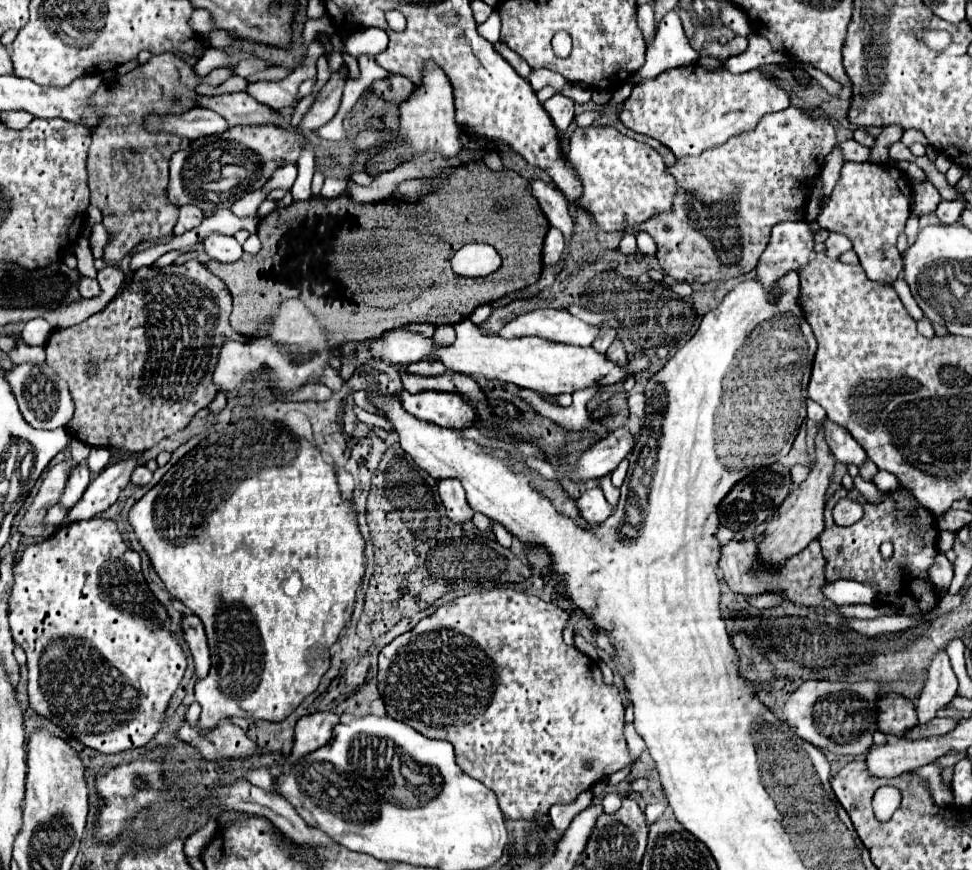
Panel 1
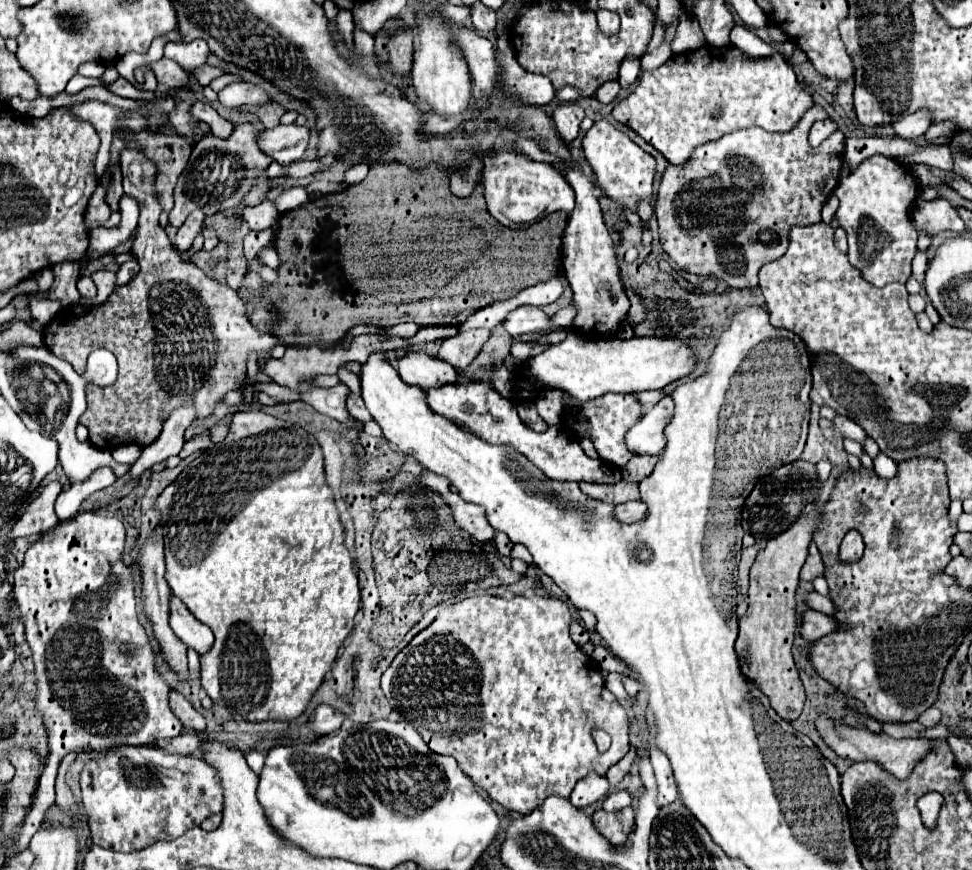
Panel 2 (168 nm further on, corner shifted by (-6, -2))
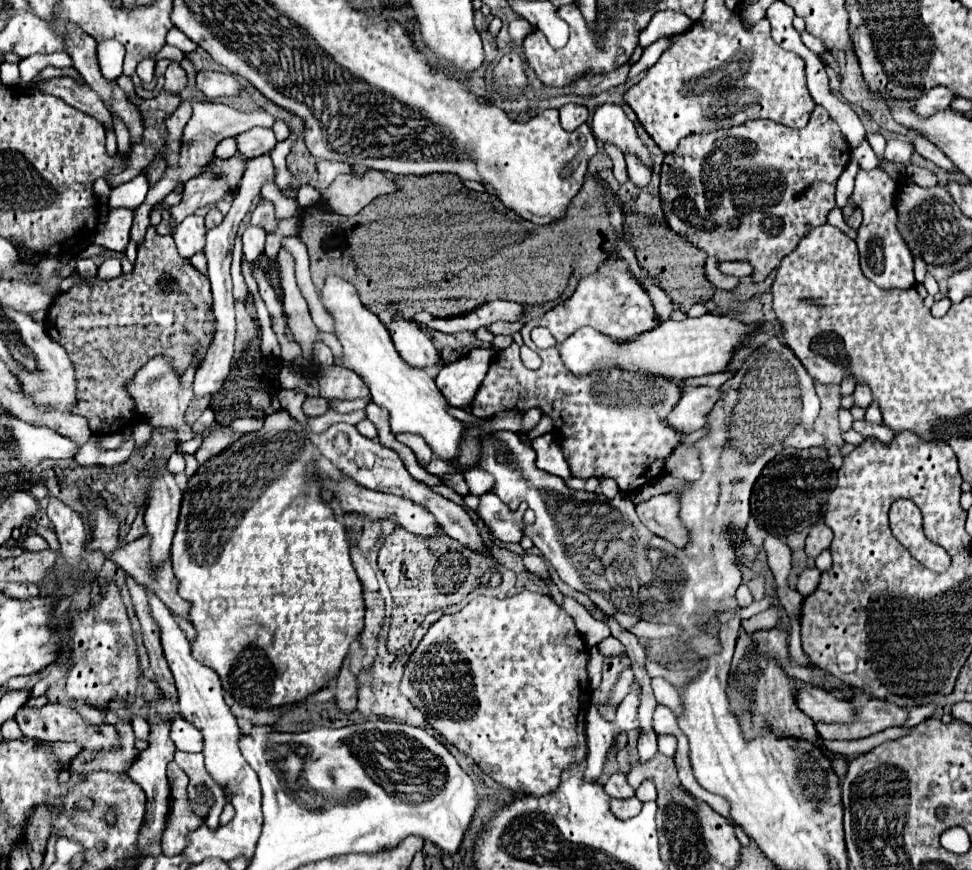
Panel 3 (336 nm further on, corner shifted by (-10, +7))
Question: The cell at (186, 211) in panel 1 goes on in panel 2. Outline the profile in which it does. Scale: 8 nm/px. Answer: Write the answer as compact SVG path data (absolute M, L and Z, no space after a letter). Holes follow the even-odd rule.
M193 211L193 213L187 217L187 221L179 227L173 247L175 247L179 253L187 251L187 249L191 247L193 239L201 233L201 227L203 227L203 213L201 213L201 211Z

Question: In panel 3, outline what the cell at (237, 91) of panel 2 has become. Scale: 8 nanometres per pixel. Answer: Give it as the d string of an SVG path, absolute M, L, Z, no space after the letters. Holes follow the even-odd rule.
M199 72L197 88L209 98L217 100L221 96L237 96L241 92L241 84L233 74L223 72Z

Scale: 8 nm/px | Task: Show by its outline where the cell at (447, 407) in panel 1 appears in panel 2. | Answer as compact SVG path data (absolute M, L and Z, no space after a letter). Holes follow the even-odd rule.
M471 381L467 385L451 383L437 389L427 389L427 401L435 413L447 417L455 425L471 433L477 433L485 441L513 445L519 453L531 459L553 481L589 481L589 483L607 483L607 485L621 481L621 473L617 467L613 467L611 473L611 469L603 465L603 461L589 459L583 453L581 445L569 433L563 435L559 425L549 427L545 433L535 433L533 429L523 425L515 405L509 399L501 397L489 383Z

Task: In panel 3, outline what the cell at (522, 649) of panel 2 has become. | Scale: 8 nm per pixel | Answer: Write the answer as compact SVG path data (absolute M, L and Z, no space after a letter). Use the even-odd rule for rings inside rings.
M519 592L519 594L499 600L495 596L479 594L463 610L459 610L455 614L445 614L435 624L431 624L431 628L427 630L427 634L423 636L423 640L419 642L419 646L413 650L413 654L409 656L409 660L405 664L403 678L399 682L399 690L405 698L411 700L411 704L415 708L419 708L425 714L425 720L431 730L439 732L459 752L473 758L473 762L487 776L491 776L495 782L499 782L503 788L509 788L513 792L531 794L531 796L547 796L547 794L555 792L557 786L561 784L561 774L565 770L577 766L579 762L587 760L587 754L589 754L587 738L585 738L585 716L587 716L587 708L591 706L587 662L589 662L589 648L583 642L579 630L575 628L573 616L569 616L563 608L559 608L549 596L539 594L539 592Z

